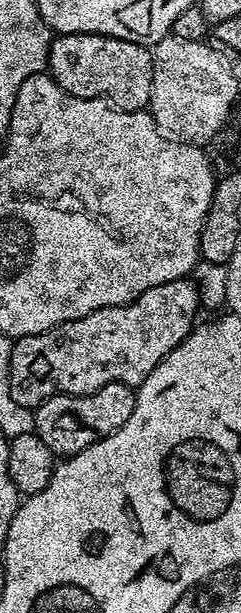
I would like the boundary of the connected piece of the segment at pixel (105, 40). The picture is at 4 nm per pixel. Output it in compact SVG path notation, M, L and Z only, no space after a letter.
M60 34L48 47L48 67L52 80L83 100L105 99L123 112L148 108L152 85L152 54L145 45L98 34Z

